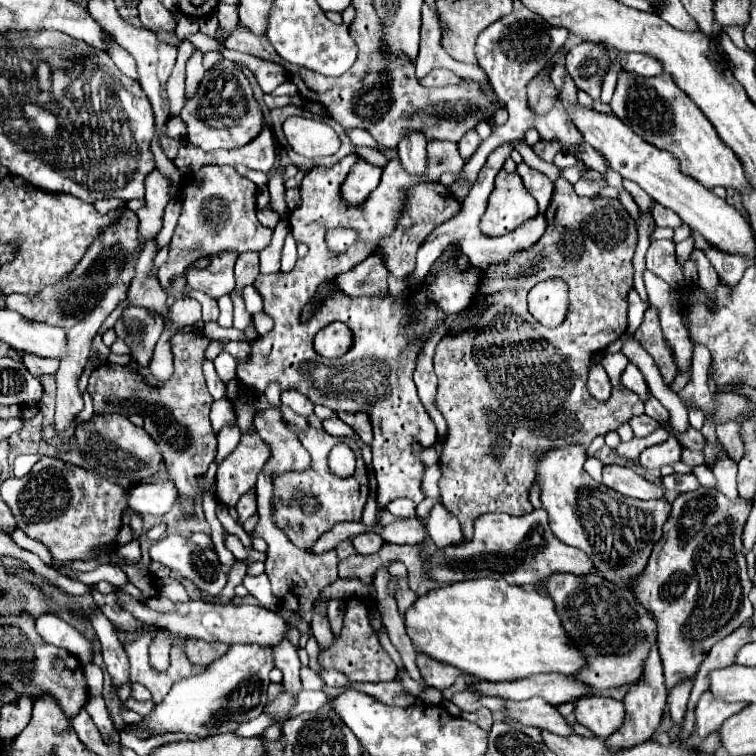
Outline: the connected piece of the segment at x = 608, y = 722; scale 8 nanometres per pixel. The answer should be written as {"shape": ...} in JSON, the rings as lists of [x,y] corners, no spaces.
{"shape":[[[594,693],[576,701],[574,715],[580,725],[588,727],[596,737],[606,739],[622,725],[624,705],[622,701]]]}

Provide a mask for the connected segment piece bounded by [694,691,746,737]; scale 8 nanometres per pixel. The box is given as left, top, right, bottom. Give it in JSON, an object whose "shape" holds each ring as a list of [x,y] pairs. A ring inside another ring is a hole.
{"shape":[[[704,693],[700,697],[700,701],[696,703],[694,715],[696,715],[696,727],[694,733],[698,737],[706,737],[712,731],[718,731],[722,721],[726,721],[730,715],[738,713],[740,709],[744,709],[744,703],[724,703],[724,701],[716,701],[712,697],[712,693]]]}

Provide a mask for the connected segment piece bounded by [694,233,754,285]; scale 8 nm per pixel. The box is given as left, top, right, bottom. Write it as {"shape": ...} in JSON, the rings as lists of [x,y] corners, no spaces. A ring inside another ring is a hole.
{"shape":[[[694,233],[694,239],[696,239],[694,247],[708,251],[708,257],[710,257],[714,269],[718,271],[720,279],[722,279],[724,283],[728,283],[728,285],[738,283],[740,277],[742,277],[742,273],[746,271],[746,267],[748,267],[748,265],[754,265],[754,261],[750,261],[750,259],[744,259],[744,257],[738,257],[738,255],[718,253],[700,233]]]}

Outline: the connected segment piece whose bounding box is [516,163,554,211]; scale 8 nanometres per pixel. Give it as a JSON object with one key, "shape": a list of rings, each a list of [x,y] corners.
{"shape":[[[520,163],[516,173],[524,179],[526,189],[534,195],[534,199],[538,201],[540,209],[544,211],[552,199],[552,189],[554,189],[554,181],[550,181],[544,173],[530,169],[526,163]]]}

